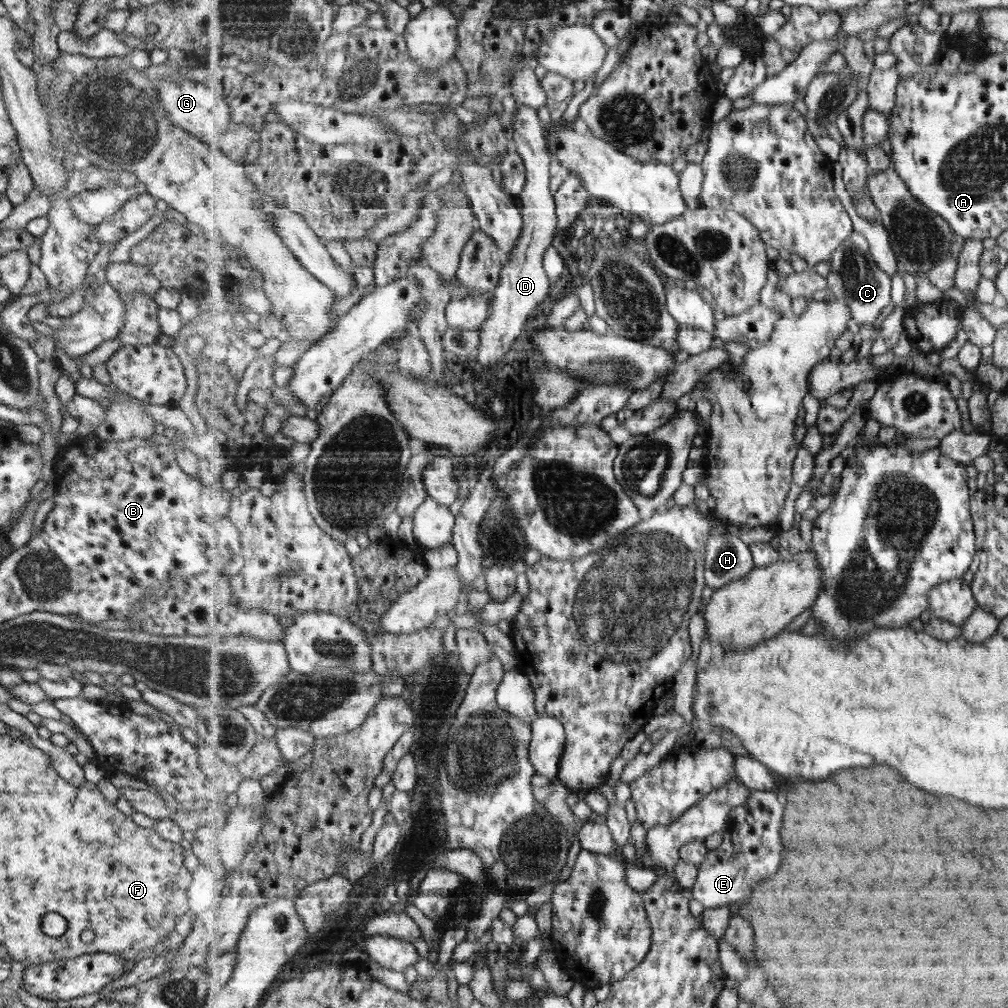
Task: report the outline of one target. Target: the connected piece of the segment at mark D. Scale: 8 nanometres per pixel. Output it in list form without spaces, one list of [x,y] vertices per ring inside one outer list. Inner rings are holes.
[[[519,105],[514,123],[515,149],[523,158],[526,166],[526,185],[518,201],[521,205],[525,226],[521,239],[511,251],[508,260],[504,259],[503,273],[497,289],[493,292],[491,314],[483,324],[481,335],[481,364],[497,364],[509,350],[519,346],[524,338],[528,320],[542,305],[548,302],[551,288],[543,260],[549,246],[556,241],[558,214],[555,194],[551,194],[551,152],[550,142],[546,137],[537,109]]]

